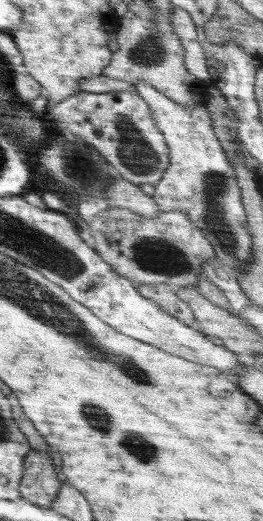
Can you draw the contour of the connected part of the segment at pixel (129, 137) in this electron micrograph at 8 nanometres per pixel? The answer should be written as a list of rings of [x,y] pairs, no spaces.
[[[113,91],[108,93],[78,92],[60,103],[53,104],[50,114],[58,125],[67,127],[64,135],[80,138],[99,151],[113,167],[115,175],[141,185],[156,185],[171,164],[169,147],[152,117],[152,110],[138,93]]]

